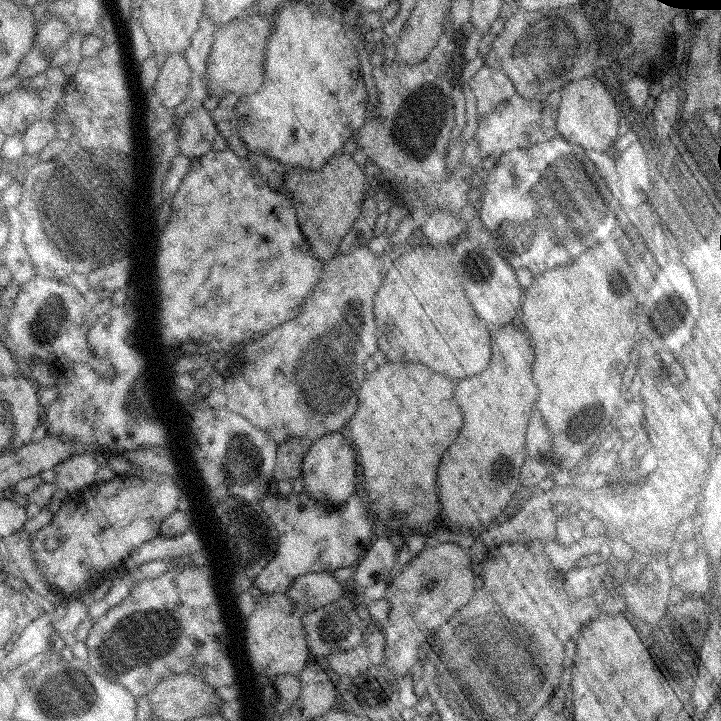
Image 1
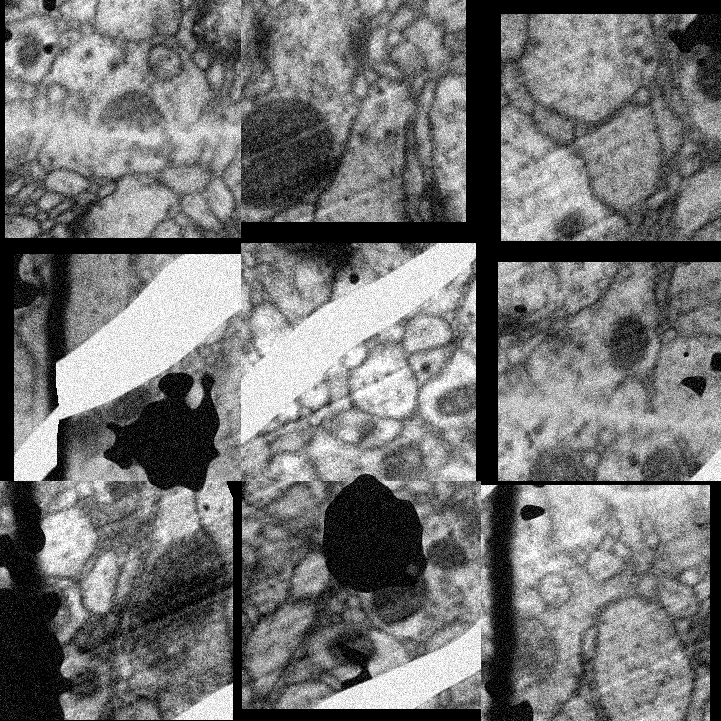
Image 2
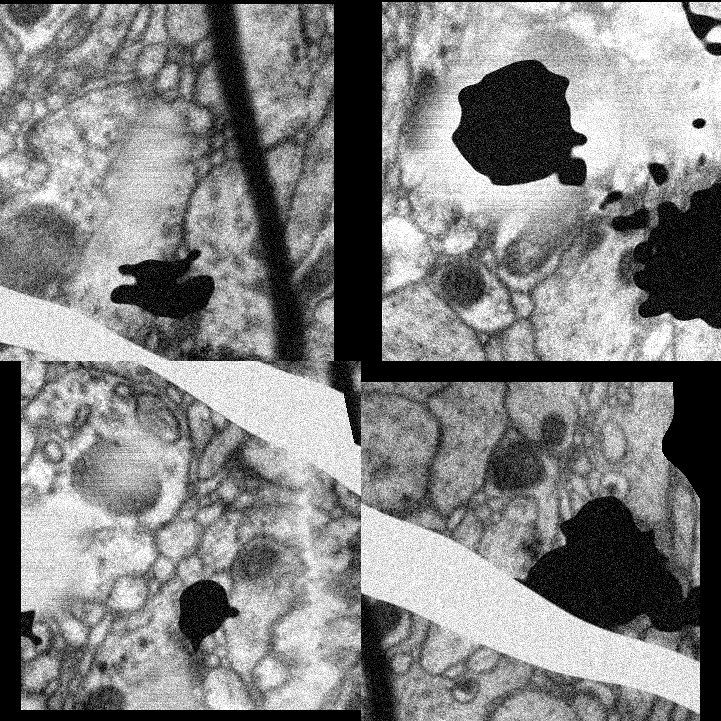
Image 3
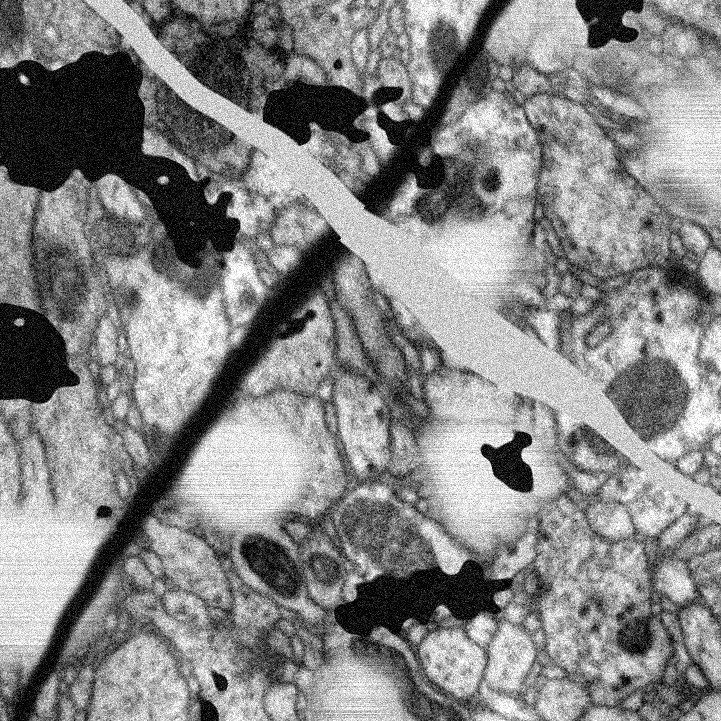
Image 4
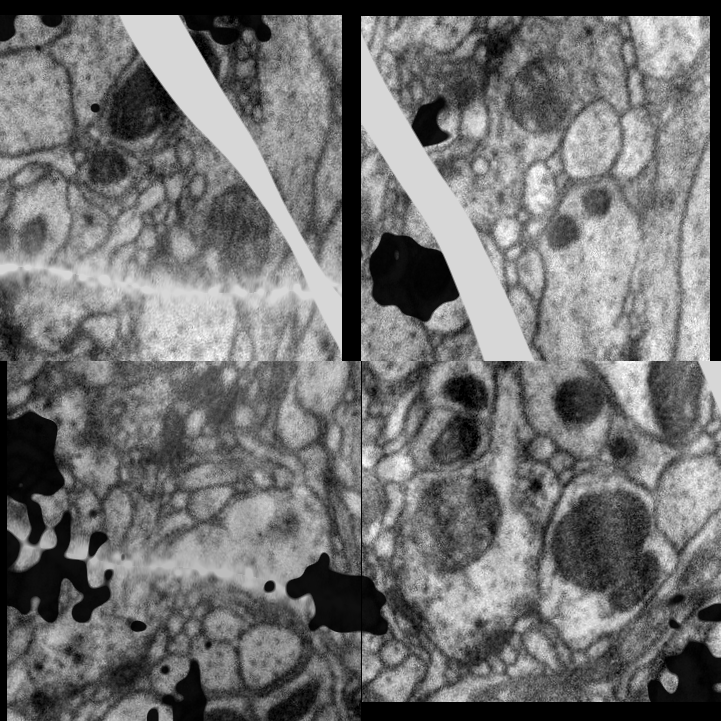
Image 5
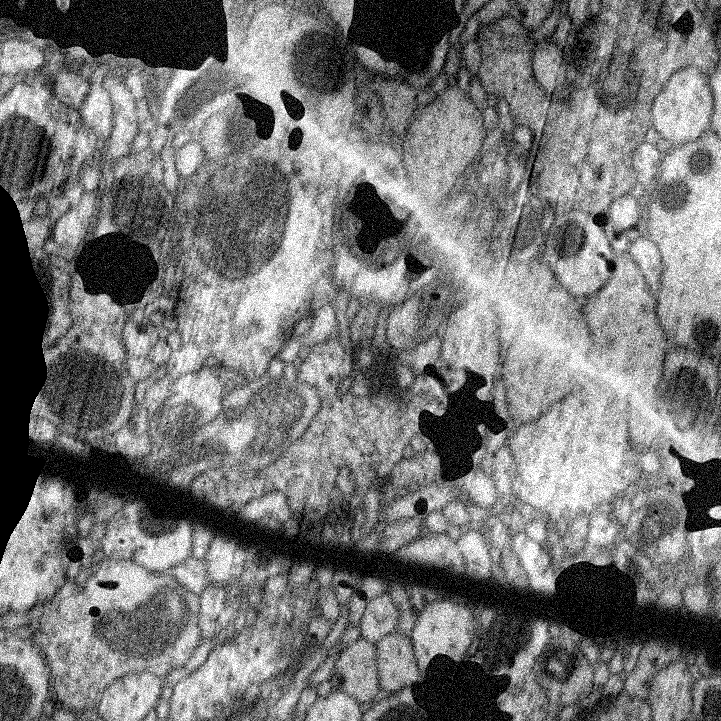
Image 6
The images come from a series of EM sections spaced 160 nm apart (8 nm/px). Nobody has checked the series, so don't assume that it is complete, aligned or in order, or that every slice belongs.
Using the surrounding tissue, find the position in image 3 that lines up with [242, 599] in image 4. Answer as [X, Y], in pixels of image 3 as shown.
[408, 672]

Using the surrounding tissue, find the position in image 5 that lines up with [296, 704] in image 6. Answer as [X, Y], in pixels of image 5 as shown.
[114, 702]

